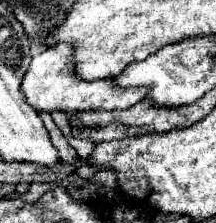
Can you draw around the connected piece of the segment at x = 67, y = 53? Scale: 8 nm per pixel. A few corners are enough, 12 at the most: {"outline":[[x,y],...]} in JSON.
{"outline":[[71,46],[33,56],[21,90],[35,110],[117,110],[143,100],[115,78],[75,78]]}

